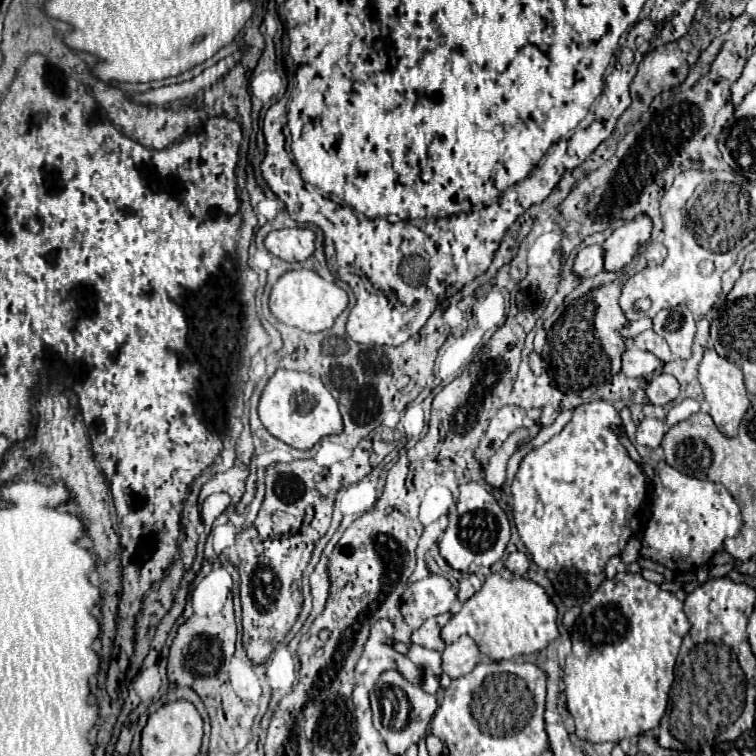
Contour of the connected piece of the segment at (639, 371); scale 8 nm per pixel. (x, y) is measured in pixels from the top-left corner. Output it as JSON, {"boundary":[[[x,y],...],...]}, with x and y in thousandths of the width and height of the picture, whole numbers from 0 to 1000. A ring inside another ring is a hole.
{"boundary":[[[825,462],[823,467],[823,493],[831,499],[854,499],[873,488],[876,488],[876,478],[870,478],[857,464]]]}

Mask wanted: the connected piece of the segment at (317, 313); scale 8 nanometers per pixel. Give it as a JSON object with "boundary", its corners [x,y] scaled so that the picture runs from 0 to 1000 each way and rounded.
{"boundary":[[[389,356],[376,361],[360,380],[357,388],[357,411],[360,417],[386,433],[394,433],[407,440],[429,438],[439,433],[442,422],[458,409],[460,390],[444,374],[434,374],[418,358],[410,356]]]}

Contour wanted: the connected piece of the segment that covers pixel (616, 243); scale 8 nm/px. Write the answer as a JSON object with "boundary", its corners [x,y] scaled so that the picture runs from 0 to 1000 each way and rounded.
{"boundary":[[[844,284],[823,300],[812,303],[810,311],[796,321],[799,329],[799,358],[820,358],[836,345],[847,324],[860,316],[862,295],[857,284]]]}

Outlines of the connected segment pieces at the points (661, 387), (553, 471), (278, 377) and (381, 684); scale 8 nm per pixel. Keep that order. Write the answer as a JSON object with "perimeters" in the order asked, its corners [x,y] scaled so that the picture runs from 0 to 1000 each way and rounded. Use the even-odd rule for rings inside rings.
{"perimeters":[[[[884,493],[865,496],[854,512],[854,522],[865,536],[884,536],[897,525],[897,520],[899,520],[899,507],[894,504],[892,496]]],[[[802,530],[772,533],[772,536],[767,536],[767,538],[759,541],[759,552],[754,554],[754,560],[746,562],[746,567],[743,567],[738,575],[733,575],[733,578],[730,578],[725,586],[720,586],[717,591],[701,597],[701,599],[690,607],[690,612],[688,612],[688,620],[685,620],[685,626],[683,626],[680,636],[677,636],[677,660],[675,660],[675,665],[677,665],[677,684],[680,684],[680,692],[683,692],[683,700],[685,700],[688,713],[693,716],[698,731],[704,734],[704,742],[706,742],[714,753],[720,753],[720,755],[741,755],[741,753],[746,753],[746,750],[762,750],[762,753],[775,755],[775,758],[780,758],[780,755],[796,758],[802,742],[804,742],[807,737],[812,737],[812,734],[820,734],[820,731],[825,729],[831,713],[833,713],[833,710],[844,702],[844,697],[847,697],[849,665],[852,665],[854,652],[857,652],[854,636],[852,636],[852,628],[849,628],[847,618],[833,607],[831,597],[823,591],[823,586],[817,583],[817,578],[807,570],[807,560],[815,560],[815,562],[823,565],[820,549],[817,549],[817,544],[815,544],[812,536],[807,536],[807,533],[802,533]]],[[[368,488],[352,507],[344,522],[341,549],[349,565],[381,586],[389,594],[410,594],[429,575],[442,575],[452,570],[452,552],[444,528],[429,512],[429,507],[410,493],[397,493],[386,488]]],[[[526,888],[505,890],[497,909],[489,914],[489,933],[492,933],[492,943],[495,943],[495,962],[508,975],[519,999],[532,999],[545,983],[553,983],[556,975],[563,972],[569,951],[574,948],[574,940],[579,938],[574,919],[566,919],[556,906],[545,906],[537,898],[532,898],[532,893],[526,893]],[[529,914],[537,919],[540,935],[542,935],[540,951],[532,959],[529,959]]]]}

